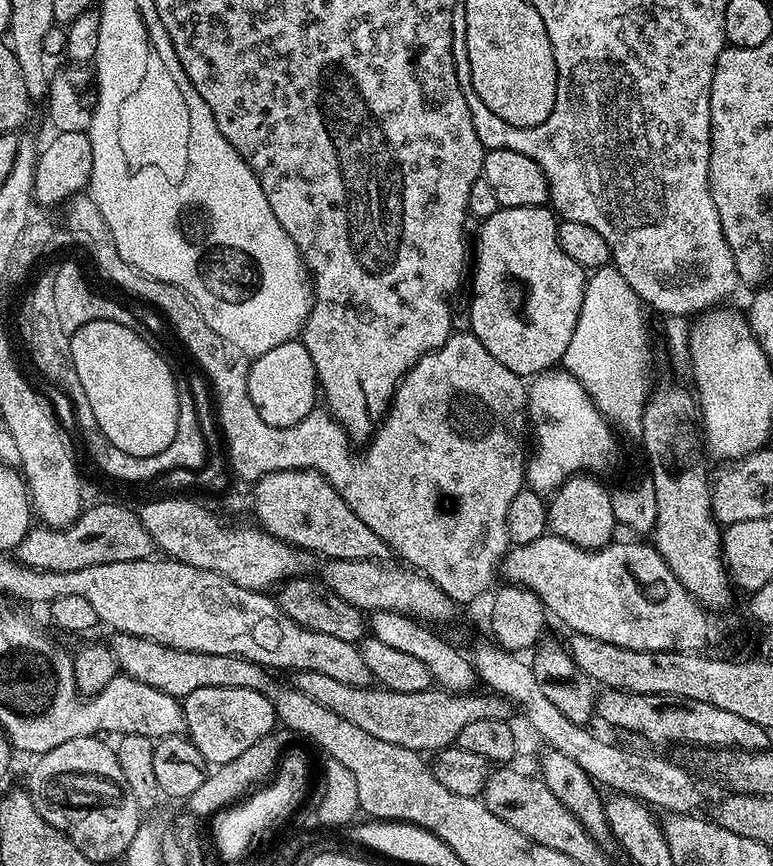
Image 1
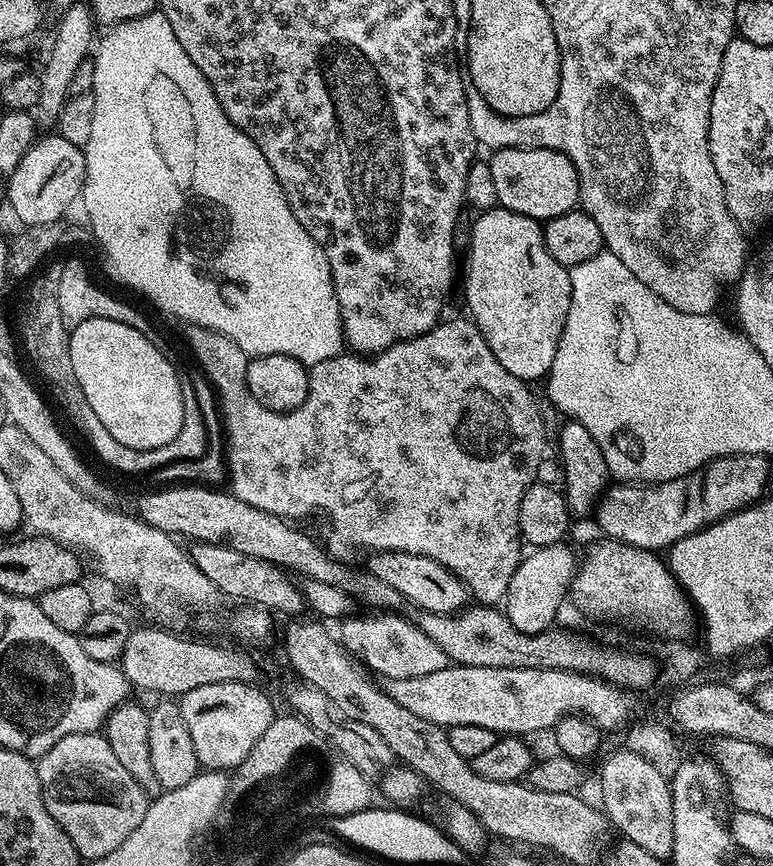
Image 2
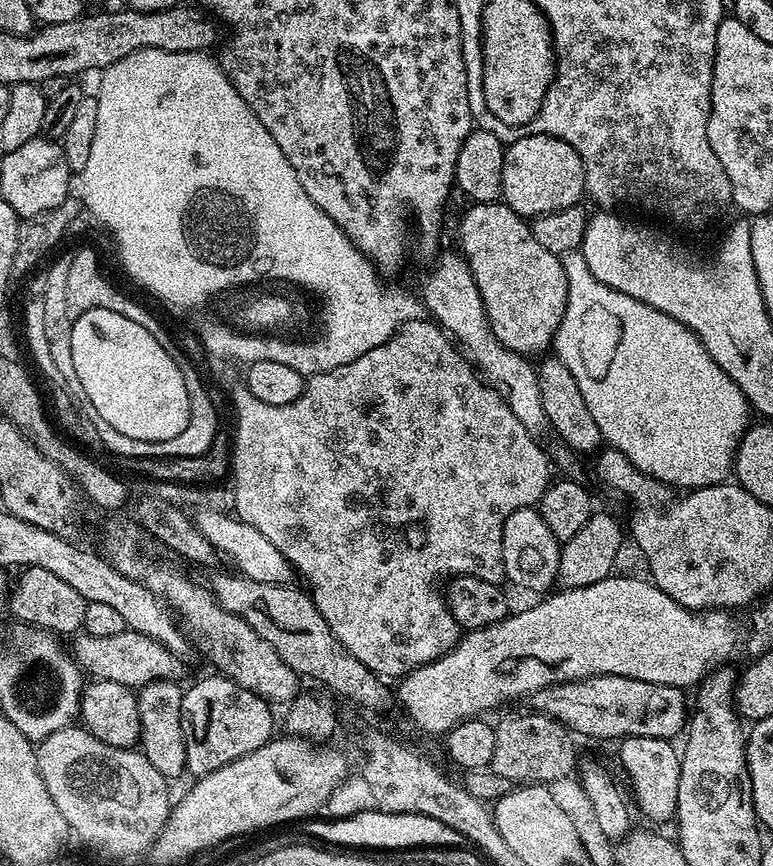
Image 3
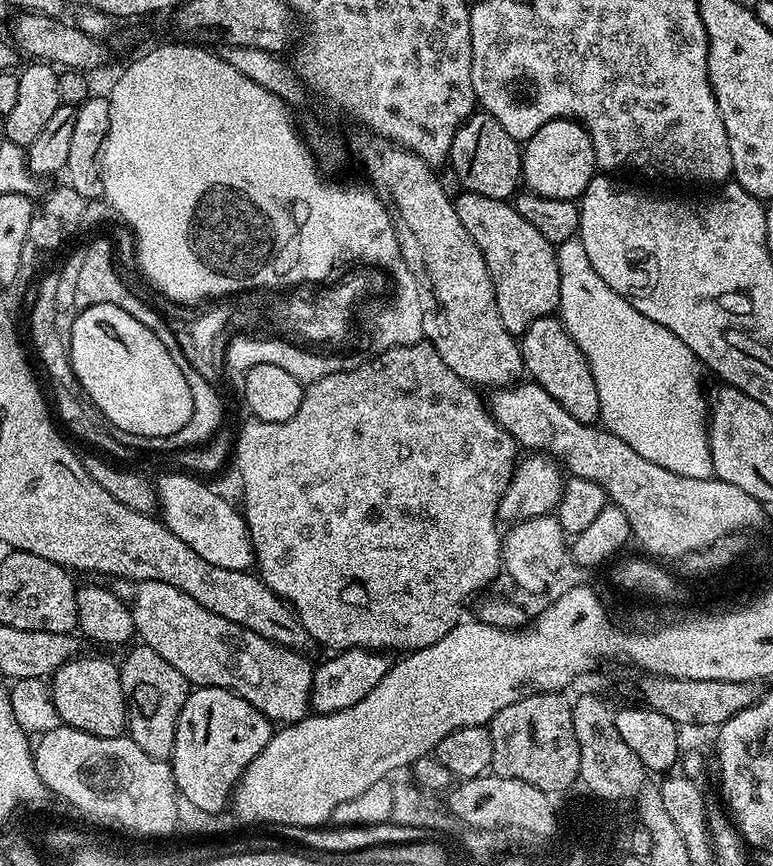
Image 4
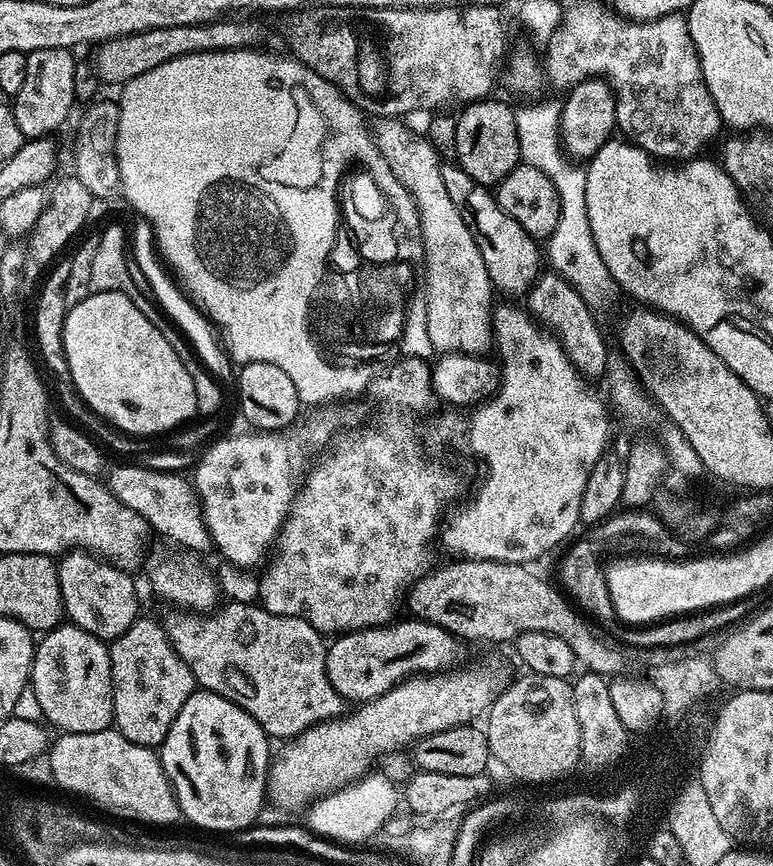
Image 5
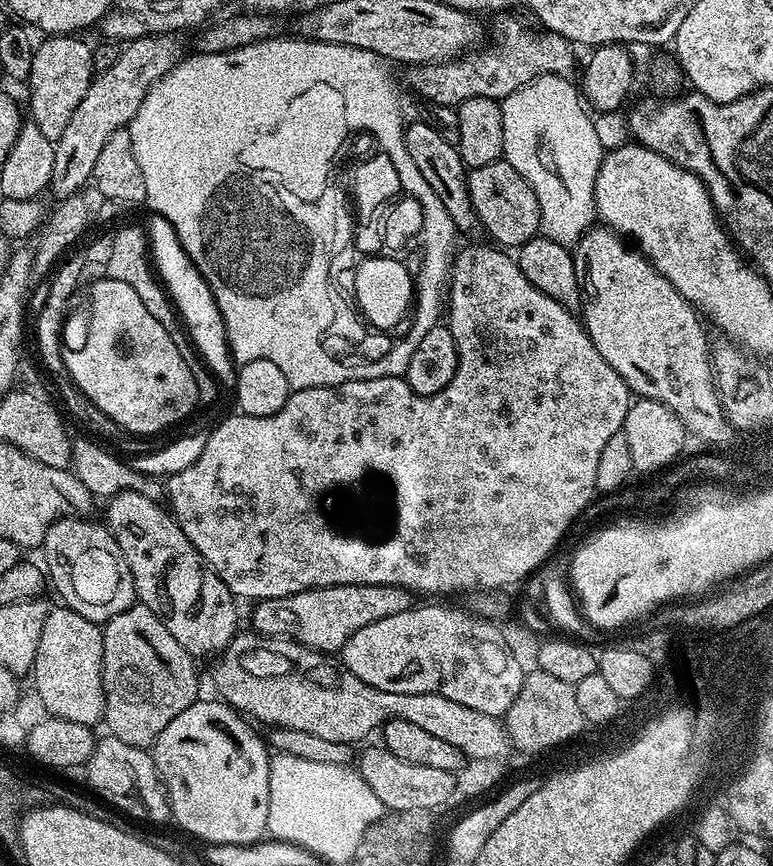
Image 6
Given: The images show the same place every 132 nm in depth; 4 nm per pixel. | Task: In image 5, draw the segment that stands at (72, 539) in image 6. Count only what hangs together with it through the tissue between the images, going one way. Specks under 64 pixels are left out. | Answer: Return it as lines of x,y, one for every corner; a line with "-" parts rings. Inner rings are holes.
69,550
59,557
56,569
67,619
99,640
115,640
141,615
140,596
135,582
128,577
131,575
109,560
87,550

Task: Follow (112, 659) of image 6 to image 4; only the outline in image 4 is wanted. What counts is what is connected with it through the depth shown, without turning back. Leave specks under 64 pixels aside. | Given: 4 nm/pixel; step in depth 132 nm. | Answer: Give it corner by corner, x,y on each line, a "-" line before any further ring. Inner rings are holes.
143,642
137,645
137,648
129,647
128,657
118,664
124,700
128,703
126,734
145,754
150,754
150,758
171,761
178,718
182,706
186,706
190,685
170,662
166,662
166,658
162,658
162,654
150,650

